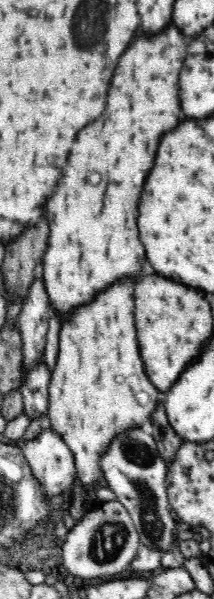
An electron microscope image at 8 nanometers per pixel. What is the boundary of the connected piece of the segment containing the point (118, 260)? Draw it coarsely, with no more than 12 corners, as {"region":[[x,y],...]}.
{"region":[[137,35],[45,207],[60,323],[143,275],[137,205],[188,42]]}

